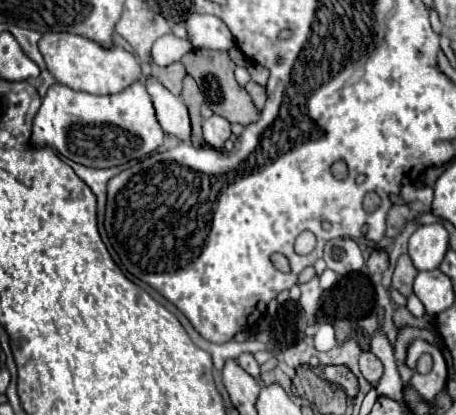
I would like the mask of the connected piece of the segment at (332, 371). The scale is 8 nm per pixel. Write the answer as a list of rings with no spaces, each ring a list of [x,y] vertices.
[[[311,357],[309,365],[319,367],[321,375],[329,383],[335,383],[335,385],[343,387],[343,391],[345,391],[347,397],[351,397],[351,399],[357,397],[357,393],[359,393],[359,379],[357,379],[357,375],[347,365],[321,365],[317,357]]]

